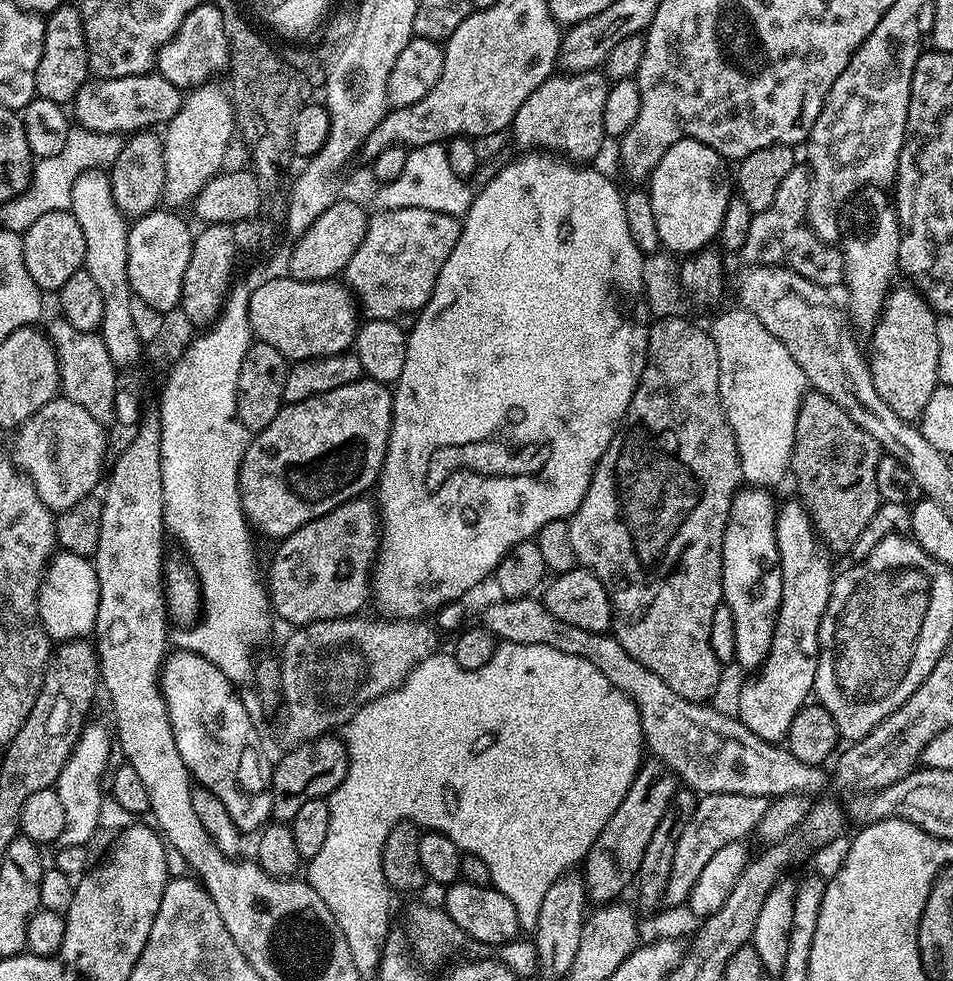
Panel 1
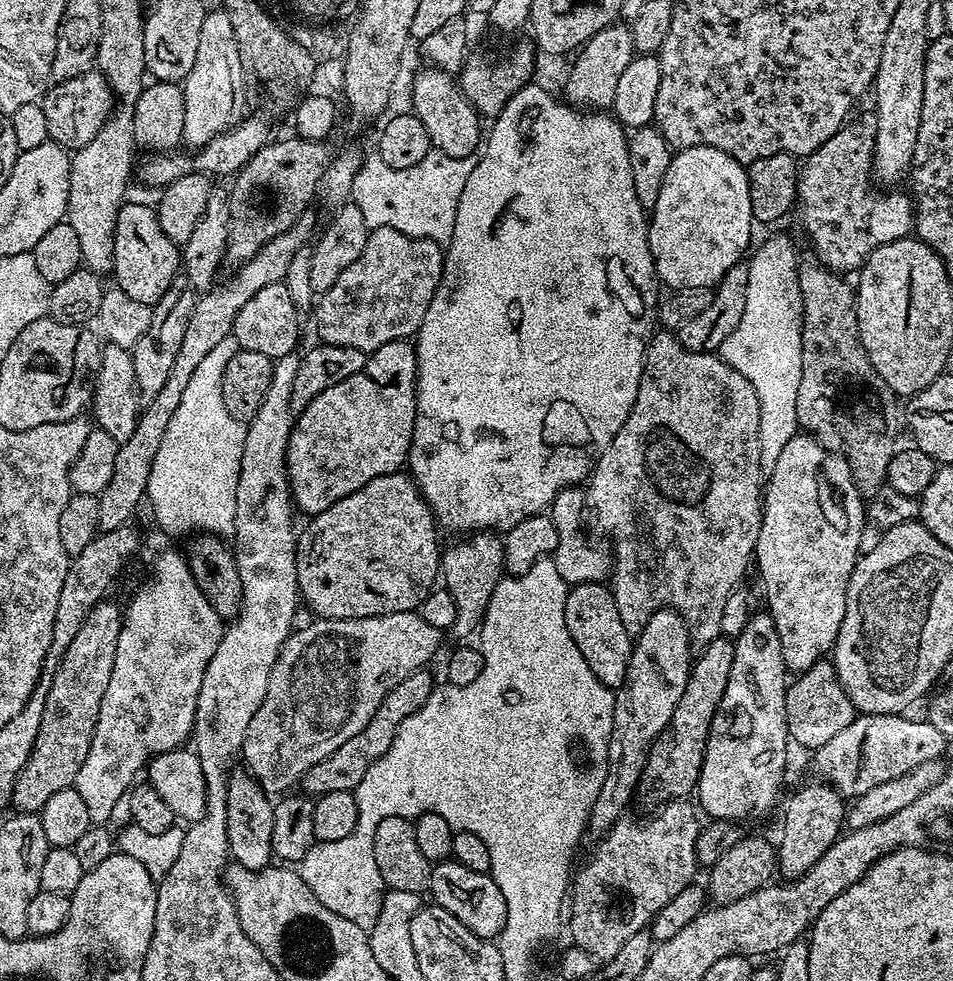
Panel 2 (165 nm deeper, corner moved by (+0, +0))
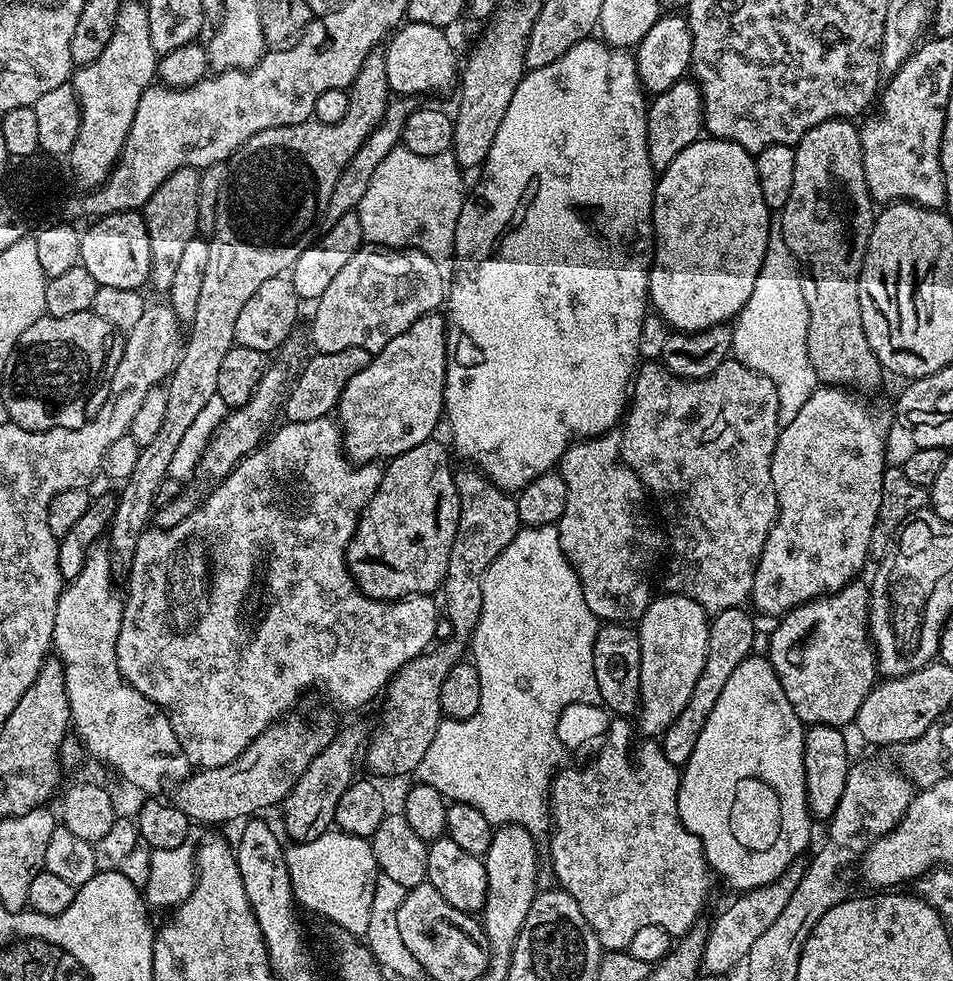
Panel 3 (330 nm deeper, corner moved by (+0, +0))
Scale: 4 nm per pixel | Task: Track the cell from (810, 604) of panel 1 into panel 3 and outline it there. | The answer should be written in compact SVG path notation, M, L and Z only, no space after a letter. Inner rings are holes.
M818 386L810 398L798 410L794 418L794 424L785 424L781 427L780 437L776 443L776 449L772 455L772 481L776 491L776 522L773 524L770 534L766 538L766 546L760 555L760 562L756 567L754 586L752 587L751 603L756 603L757 613L765 612L771 618L779 618L790 609L799 604L805 604L816 600L820 596L826 596L830 592L836 592L839 588L845 588L853 583L854 578L864 568L864 563L870 560L870 538L874 534L874 522L878 518L878 510L882 506L882 482L884 481L884 439L888 436L892 424L894 428L894 412L891 407L883 408L880 404L868 405L864 400L855 400L853 393L844 386Z

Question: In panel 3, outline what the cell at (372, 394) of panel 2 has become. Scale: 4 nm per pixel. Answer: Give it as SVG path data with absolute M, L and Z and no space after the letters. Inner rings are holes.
M439 311L428 312L422 318L418 318L418 322L414 322L414 326L410 326L410 330L402 330L402 334L398 334L398 338L394 338L390 342L386 342L386 346L381 352L375 353L372 361L366 366L366 370L358 370L358 374L354 374L354 378L350 378L350 382L346 385L346 390L342 390L342 398L338 405L338 423L342 433L342 443L345 453L349 460L357 464L371 464L373 462L384 462L389 458L402 454L406 450L414 450L414 446L422 446L422 442L433 439L437 435L436 427L441 427L442 417L444 416L444 383L446 382L446 362L448 361L448 322L447 319Z

